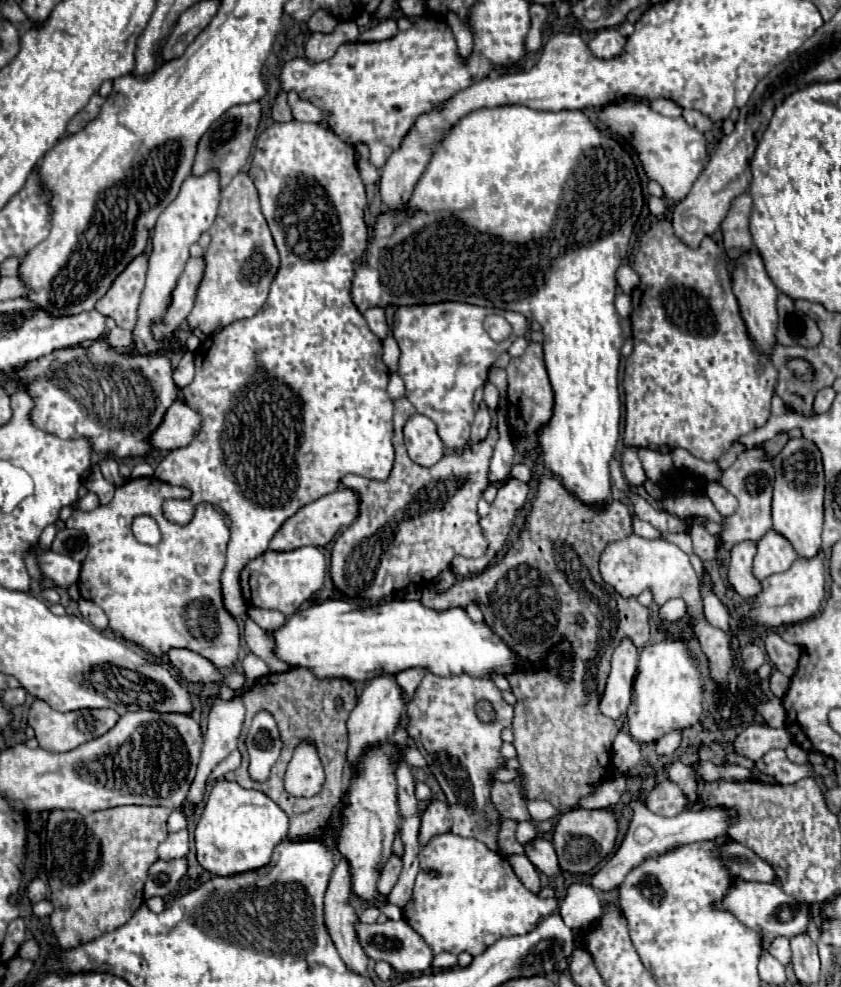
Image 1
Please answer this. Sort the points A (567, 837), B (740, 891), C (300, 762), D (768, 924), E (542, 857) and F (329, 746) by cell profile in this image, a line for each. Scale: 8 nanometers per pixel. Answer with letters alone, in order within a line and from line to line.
A
B D
C
E
F

